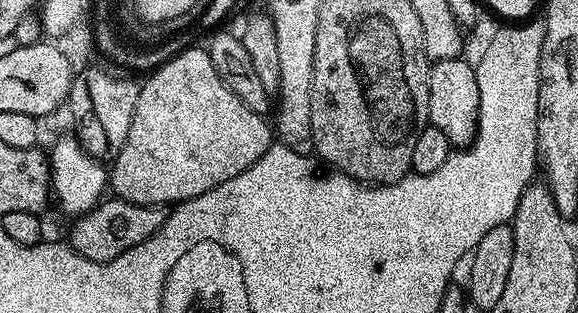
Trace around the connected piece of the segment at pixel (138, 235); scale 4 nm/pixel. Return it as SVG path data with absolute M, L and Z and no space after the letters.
M106 198L90 212L77 217L75 224L78 225L71 230L68 244L75 252L92 262L112 262L120 258L120 254L132 250L132 246L140 246L140 242L156 234L167 215L167 209L162 206L129 204L126 200Z

